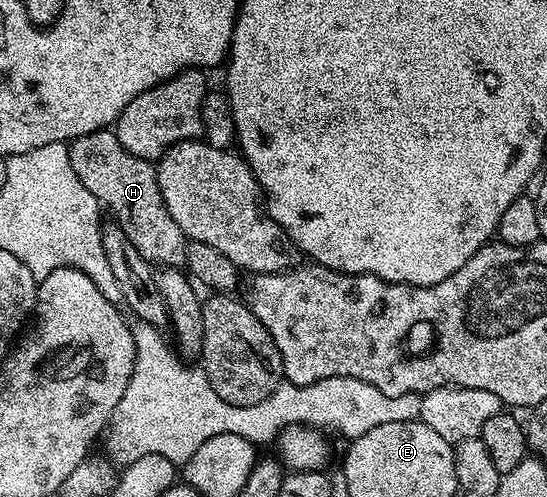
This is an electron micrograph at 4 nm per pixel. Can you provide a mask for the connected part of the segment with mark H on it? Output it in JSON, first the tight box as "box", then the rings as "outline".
{"box":[70,129,188,267],"outline":[[[114,129],[94,130],[85,136],[74,139],[70,143],[73,172],[77,172],[77,180],[93,192],[100,207],[111,209],[114,221],[125,232],[129,244],[141,252],[146,262],[156,267],[182,267],[187,261],[188,239],[177,228],[177,220],[169,216],[169,208],[165,208],[165,200],[161,196],[161,188],[157,180],[157,169],[148,159],[133,156],[133,152],[125,152],[121,148],[121,140],[117,140]]]}

